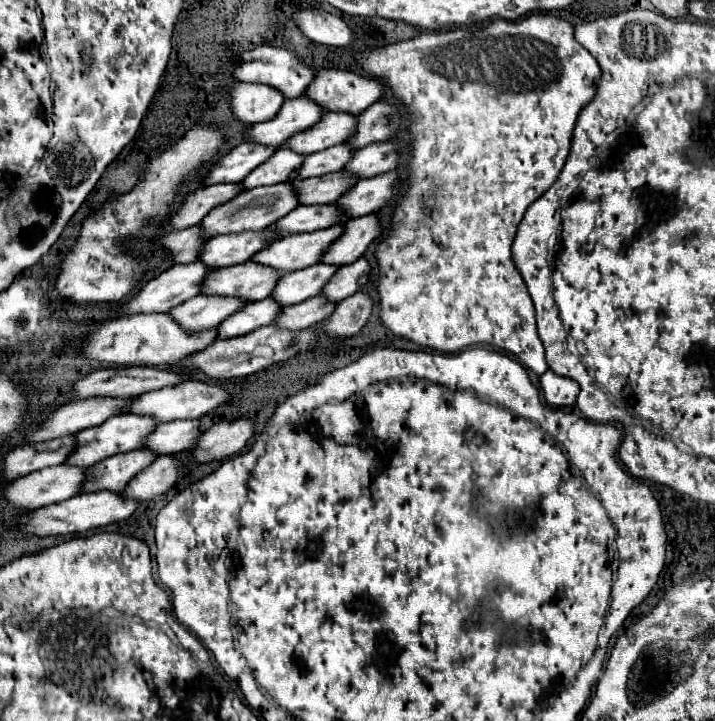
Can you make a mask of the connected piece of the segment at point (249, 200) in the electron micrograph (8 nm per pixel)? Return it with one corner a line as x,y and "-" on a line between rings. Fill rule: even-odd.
282,182
282,184
274,184
274,186
260,186
260,188
252,188
246,192
240,192
238,196
234,196
232,200
218,204
216,208
212,208
200,222
200,226
204,228
204,238
214,238
220,234
232,234
232,232
246,232
246,230
264,230
268,228
268,224
272,224
274,220
286,216
286,212
294,210
298,204
294,204
294,192
290,192
290,184

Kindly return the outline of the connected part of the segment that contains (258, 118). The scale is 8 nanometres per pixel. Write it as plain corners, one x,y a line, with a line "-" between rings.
236,84
228,96
234,118
246,124
270,120
282,102
282,96
278,96
274,88
266,88
266,84

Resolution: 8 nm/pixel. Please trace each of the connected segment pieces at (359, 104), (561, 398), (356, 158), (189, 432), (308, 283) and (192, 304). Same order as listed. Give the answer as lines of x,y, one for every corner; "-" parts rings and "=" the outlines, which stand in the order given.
318,70
314,74
312,84
304,92
308,100
316,102
322,108
322,112
348,112
352,116
358,116
360,112
364,112
368,106
380,100
382,94
384,94
384,88
382,84
378,84
378,80
364,78
348,70
=
550,370
542,374
540,386
542,386
546,402
550,406
554,406
554,408
572,406
576,396
578,396
578,384
574,384
574,380
558,376
558,374
550,372
=
376,142
368,144
356,152
344,166
346,172
358,178
372,178
384,172
390,172
398,164
398,154
396,154
396,144
394,142
=
174,420
170,424
158,424
150,436
146,436
144,448
156,454
178,454
194,448
200,430
198,420
=
318,262
310,268
288,272
280,276
270,298
274,298
274,302
280,306
292,306
292,304
304,302
312,296
318,296
322,290
322,284
326,284
326,280
330,280
330,276
336,270
338,266
328,266
328,264
=
194,296
172,308
168,314
174,318
176,324
184,328
188,334
198,334
210,328
216,328
224,316
232,316
238,308
242,308
242,300
234,298
220,298
220,296

